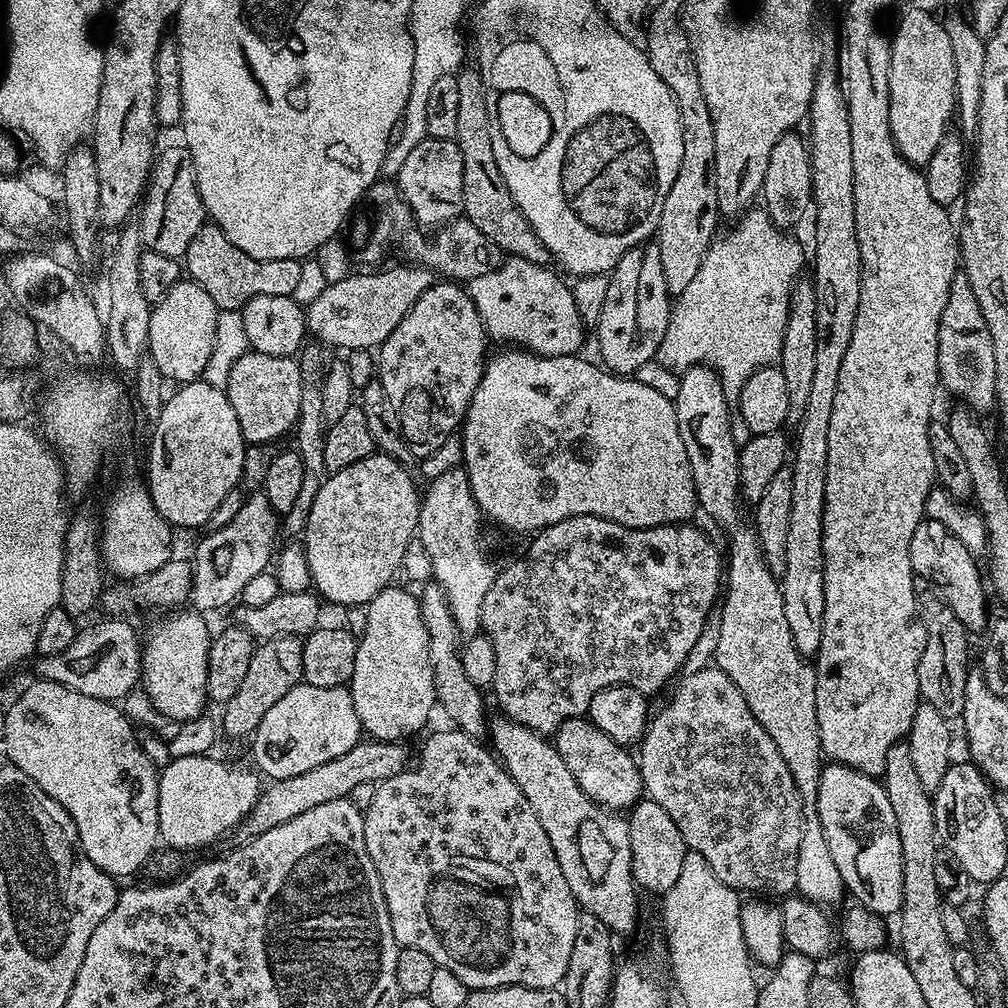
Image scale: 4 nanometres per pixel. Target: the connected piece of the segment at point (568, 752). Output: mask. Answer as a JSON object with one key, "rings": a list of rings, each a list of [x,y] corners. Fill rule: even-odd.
{"rings":[[[575,716],[562,722],[560,729],[554,733],[554,743],[562,762],[566,762],[570,774],[574,774],[574,782],[582,786],[582,790],[595,804],[602,804],[609,810],[631,810],[645,795],[637,757],[633,753],[631,756],[628,753],[631,751],[625,745],[614,742],[614,738],[606,738],[606,734],[602,734],[602,730],[598,730],[598,726],[594,726],[591,720]]]}

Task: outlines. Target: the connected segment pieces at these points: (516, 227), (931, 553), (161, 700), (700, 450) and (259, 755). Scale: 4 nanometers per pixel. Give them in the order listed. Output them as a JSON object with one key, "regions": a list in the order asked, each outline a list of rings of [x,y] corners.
{"regions":[[[[461,67],[455,73],[458,82],[458,130],[455,142],[458,150],[462,150],[463,215],[509,257],[517,256],[532,263],[547,265],[550,260],[548,251],[534,234],[522,210],[516,206],[502,178],[502,170],[498,170],[498,162],[494,162],[494,116],[490,104],[488,108],[490,89],[480,77],[479,67],[468,67]]],[[[924,519],[919,526],[915,528],[914,537],[910,542],[910,560],[913,573],[917,577],[924,577],[931,585],[934,585],[935,591],[941,600],[954,610],[954,614],[962,622],[962,626],[968,629],[969,633],[976,634],[989,627],[990,617],[988,618],[988,596],[984,593],[986,590],[986,580],[982,575],[982,568],[976,565],[976,560],[972,557],[972,552],[967,548],[965,541],[959,536],[955,536],[946,526],[942,526],[937,520]]],[[[176,610],[160,620],[142,644],[140,675],[142,689],[153,706],[166,718],[183,722],[192,720],[205,711],[206,662],[210,631],[203,615],[195,610]]],[[[697,366],[687,368],[679,377],[676,417],[678,418],[678,434],[682,434],[682,446],[686,446],[686,458],[690,458],[690,474],[694,474],[694,490],[699,511],[705,512],[716,524],[724,528],[732,528],[728,532],[728,552],[726,548],[726,587],[722,592],[722,607],[719,609],[721,629],[715,667],[720,668],[742,690],[742,698],[746,698],[746,706],[750,706],[750,714],[758,718],[762,730],[774,738],[774,746],[778,746],[778,754],[782,754],[782,762],[786,762],[786,770],[790,770],[790,778],[794,778],[794,786],[798,790],[798,798],[804,805],[804,829],[802,843],[798,846],[798,878],[796,892],[815,904],[829,906],[836,904],[846,889],[842,882],[842,874],[838,874],[838,865],[830,855],[830,846],[826,843],[826,834],[822,834],[822,822],[816,813],[818,798],[818,782],[820,769],[826,760],[820,750],[818,738],[818,710],[816,709],[816,670],[804,657],[798,654],[794,646],[794,634],[790,634],[790,626],[786,623],[786,610],[782,606],[782,590],[780,580],[766,566],[760,543],[756,537],[755,527],[740,524],[740,506],[742,499],[739,486],[739,454],[740,449],[732,437],[734,423],[728,417],[730,402],[722,390],[722,382],[710,368]]],[[[301,682],[294,685],[290,694],[274,702],[274,707],[252,733],[250,743],[255,767],[265,777],[281,780],[294,778],[294,774],[306,774],[306,770],[314,770],[314,766],[322,766],[322,762],[346,754],[346,750],[359,744],[361,739],[358,710],[354,710],[354,698],[347,687],[327,688]]]]}

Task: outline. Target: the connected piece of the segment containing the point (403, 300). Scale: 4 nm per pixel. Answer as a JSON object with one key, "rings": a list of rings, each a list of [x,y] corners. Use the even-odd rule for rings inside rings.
{"rings":[[[400,264],[397,268],[386,269],[385,272],[360,270],[364,272],[358,273],[357,276],[356,273],[349,274],[346,278],[342,278],[342,282],[328,284],[326,290],[322,290],[322,294],[318,294],[318,298],[314,298],[314,302],[306,305],[307,335],[313,341],[324,346],[329,344],[332,348],[344,348],[343,350],[379,349],[380,345],[386,342],[386,338],[390,338],[390,334],[394,334],[398,322],[402,322],[402,318],[406,318],[410,306],[414,306],[414,302],[418,302],[418,298],[422,298],[422,294],[426,294],[426,290],[430,290],[433,286],[433,269],[412,264]]]}

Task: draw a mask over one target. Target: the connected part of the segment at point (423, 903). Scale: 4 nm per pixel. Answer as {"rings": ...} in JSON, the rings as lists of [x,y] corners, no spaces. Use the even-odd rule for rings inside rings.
{"rings":[[[459,730],[451,731],[434,733],[421,746],[420,761],[416,768],[414,764],[402,774],[386,778],[381,784],[377,784],[374,799],[370,801],[368,808],[363,809],[366,854],[370,854],[374,870],[378,870],[394,938],[401,948],[422,950],[422,954],[433,960],[438,968],[450,970],[450,974],[455,974],[469,990],[505,988],[511,984],[523,988],[556,988],[570,966],[570,950],[574,950],[581,909],[574,894],[570,894],[570,885],[562,874],[562,866],[558,866],[554,846],[550,846],[550,838],[546,838],[542,822],[538,822],[538,814],[534,814],[534,810],[530,810],[530,802],[526,802],[526,794],[522,794],[514,778],[510,778],[503,763],[487,747],[484,749],[480,746],[481,741],[477,737],[467,736]]]}

